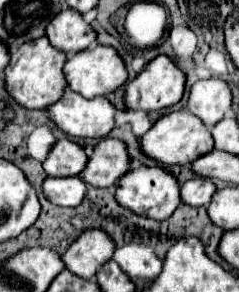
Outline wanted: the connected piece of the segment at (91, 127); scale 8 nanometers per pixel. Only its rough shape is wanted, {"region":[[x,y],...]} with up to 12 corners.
{"region":[[72,89],[50,119],[72,137],[106,137],[116,107]]}

